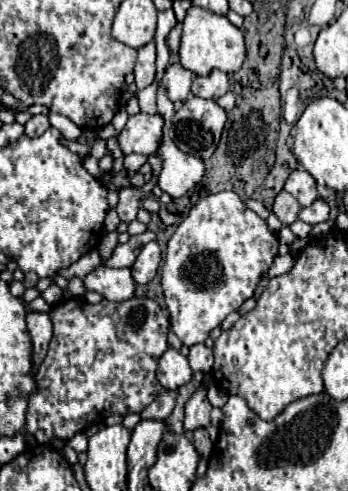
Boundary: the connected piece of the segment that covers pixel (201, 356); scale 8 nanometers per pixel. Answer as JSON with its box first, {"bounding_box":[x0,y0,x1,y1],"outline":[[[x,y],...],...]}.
{"bounding_box":[188,343,214,373],"outline":[[[202,343],[192,345],[190,353],[188,353],[188,363],[190,363],[192,371],[196,371],[196,373],[208,373],[212,369],[212,363],[214,363],[212,349],[208,349]]]}

